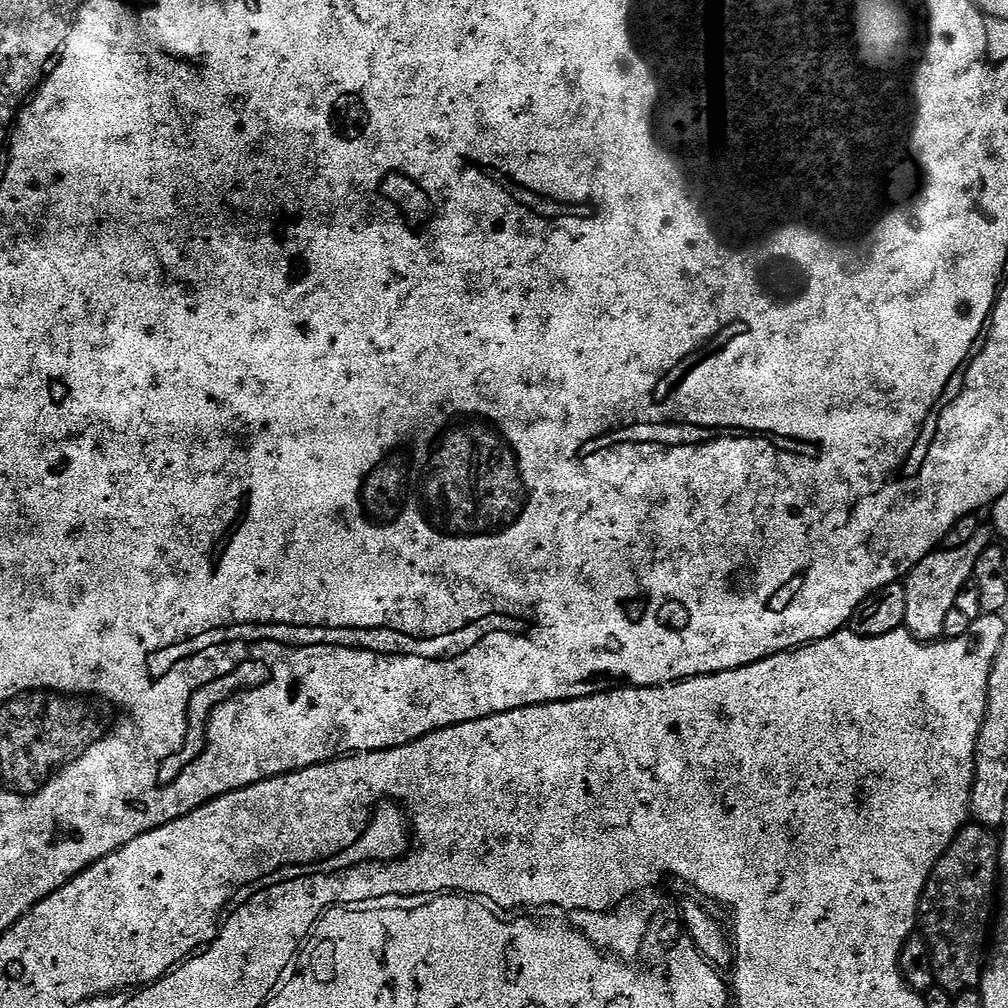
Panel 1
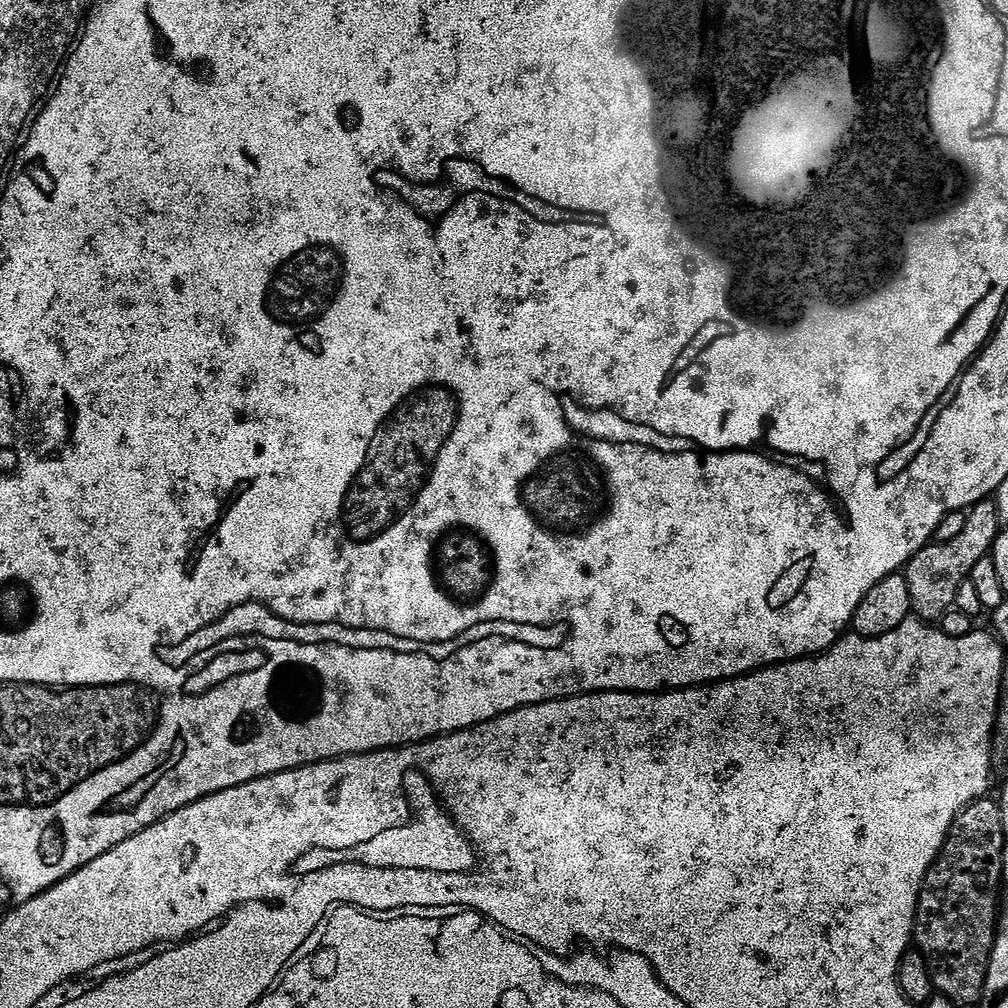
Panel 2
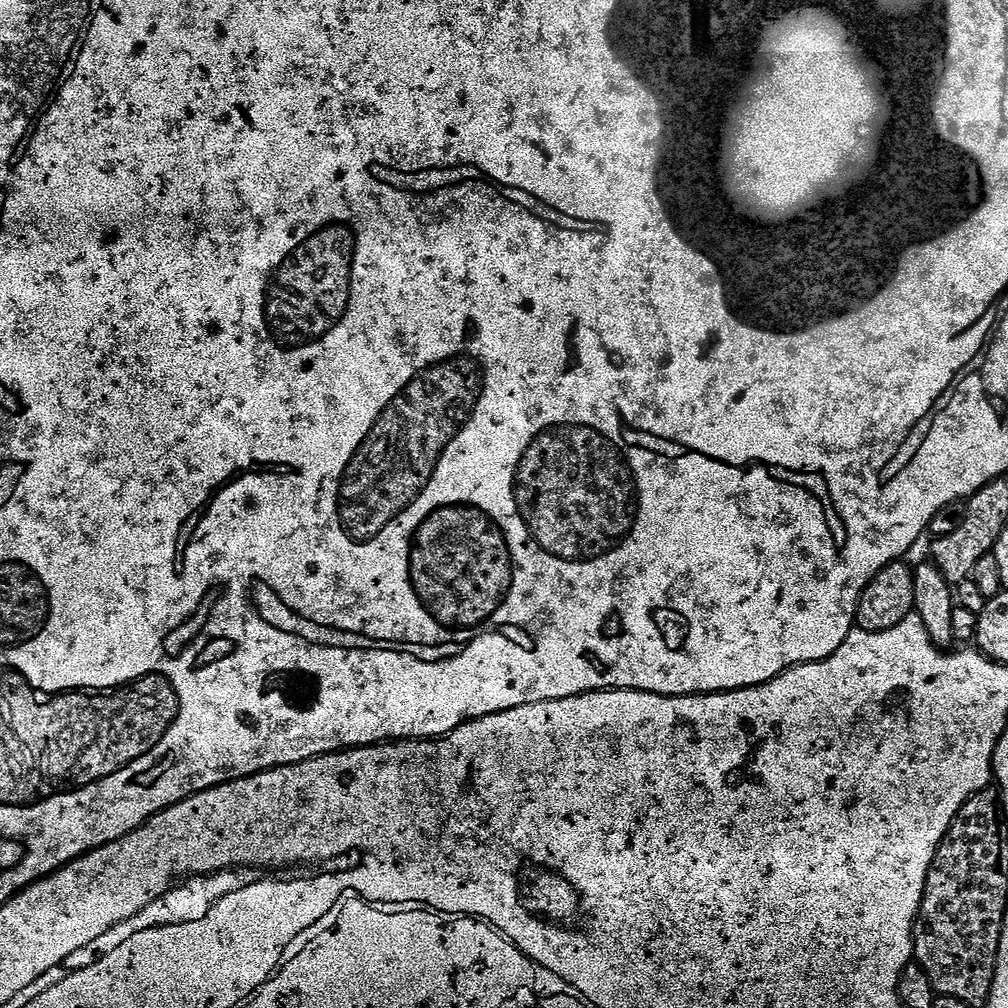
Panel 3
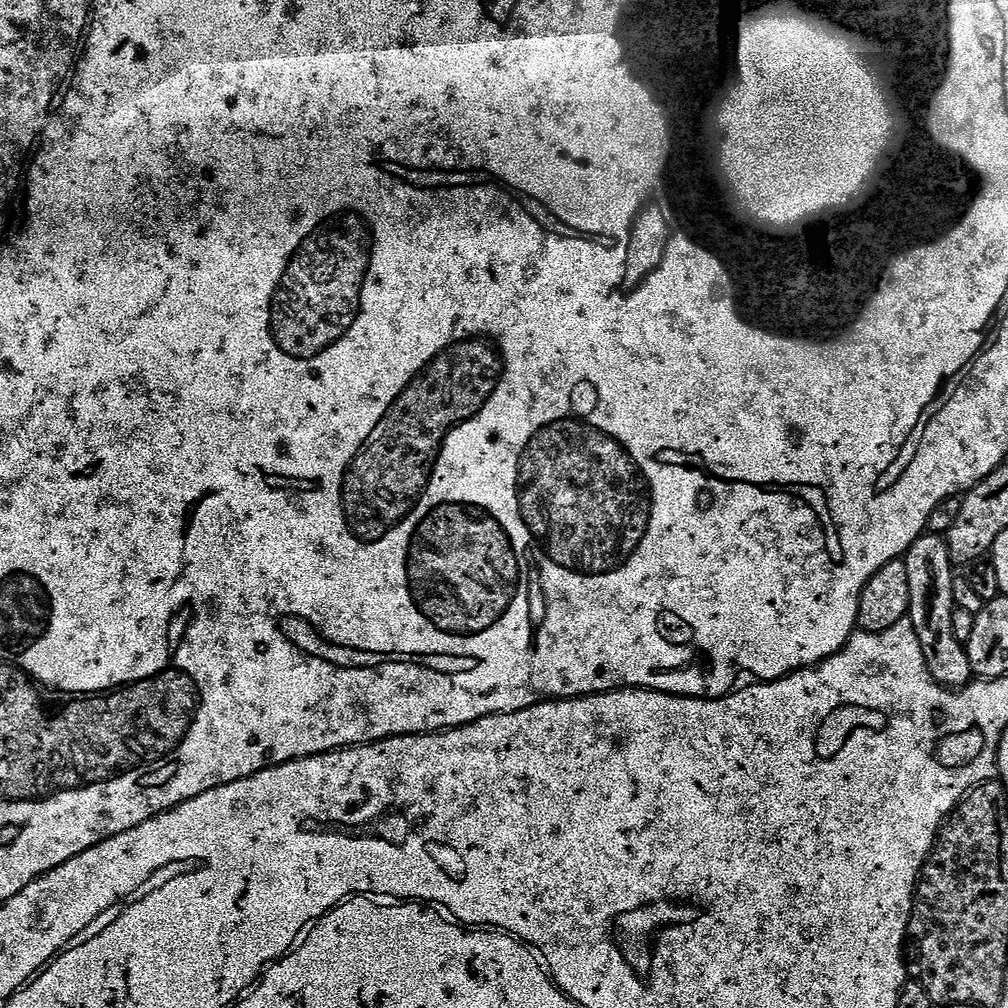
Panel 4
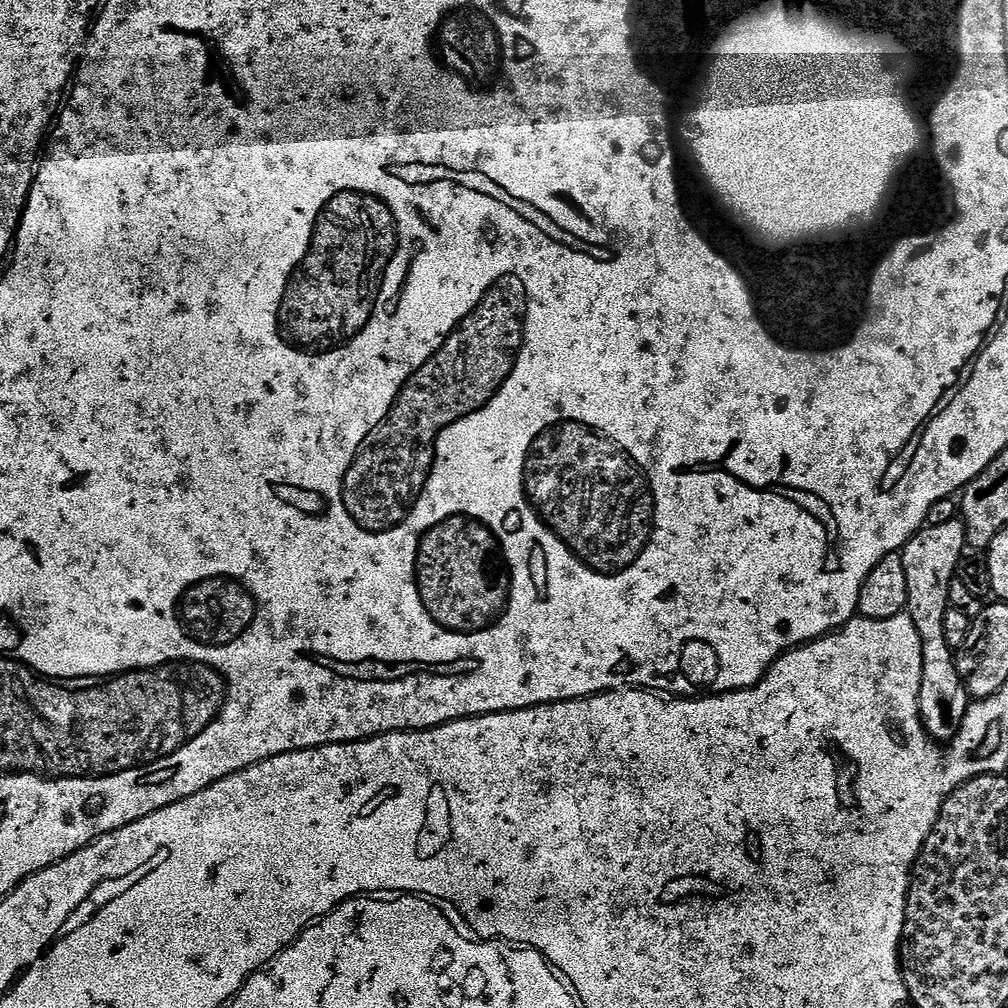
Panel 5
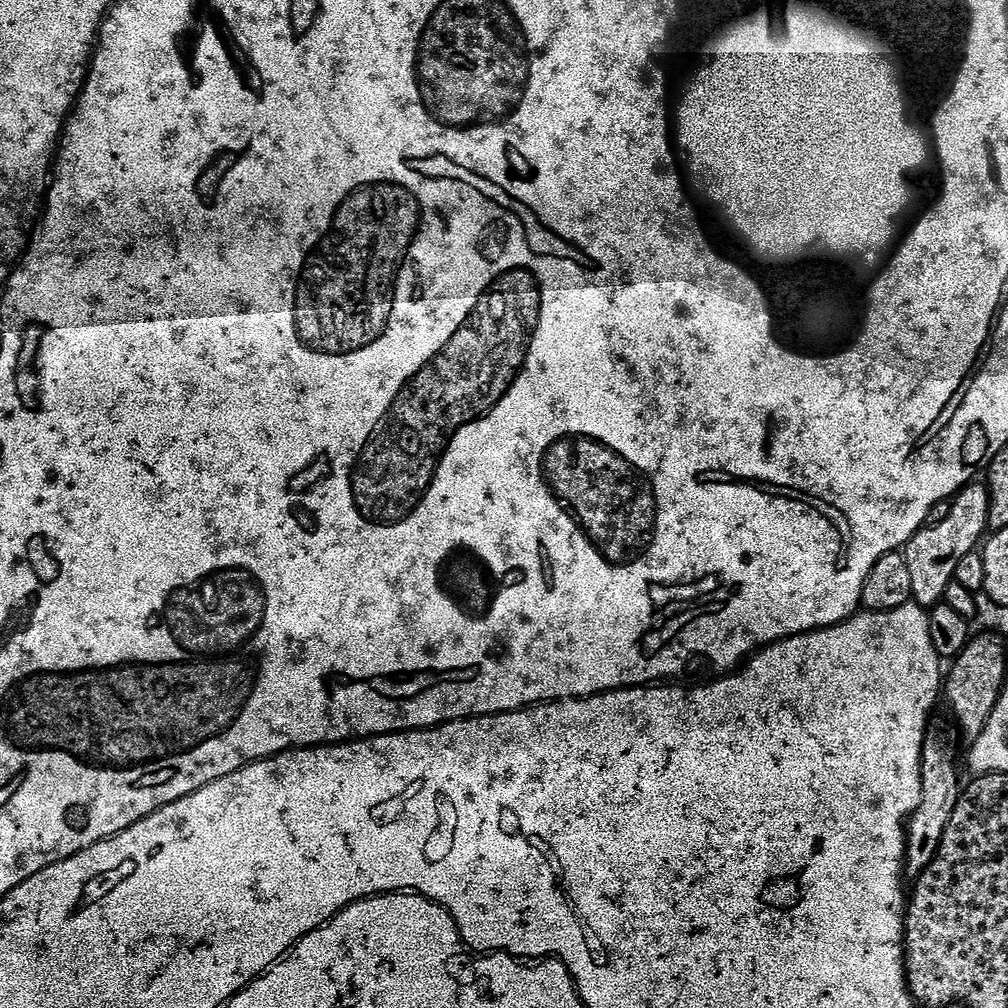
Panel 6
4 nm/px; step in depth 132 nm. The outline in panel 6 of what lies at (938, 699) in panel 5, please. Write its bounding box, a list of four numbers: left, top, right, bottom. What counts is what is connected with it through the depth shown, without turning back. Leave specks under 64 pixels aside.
[903,483,990,878]

